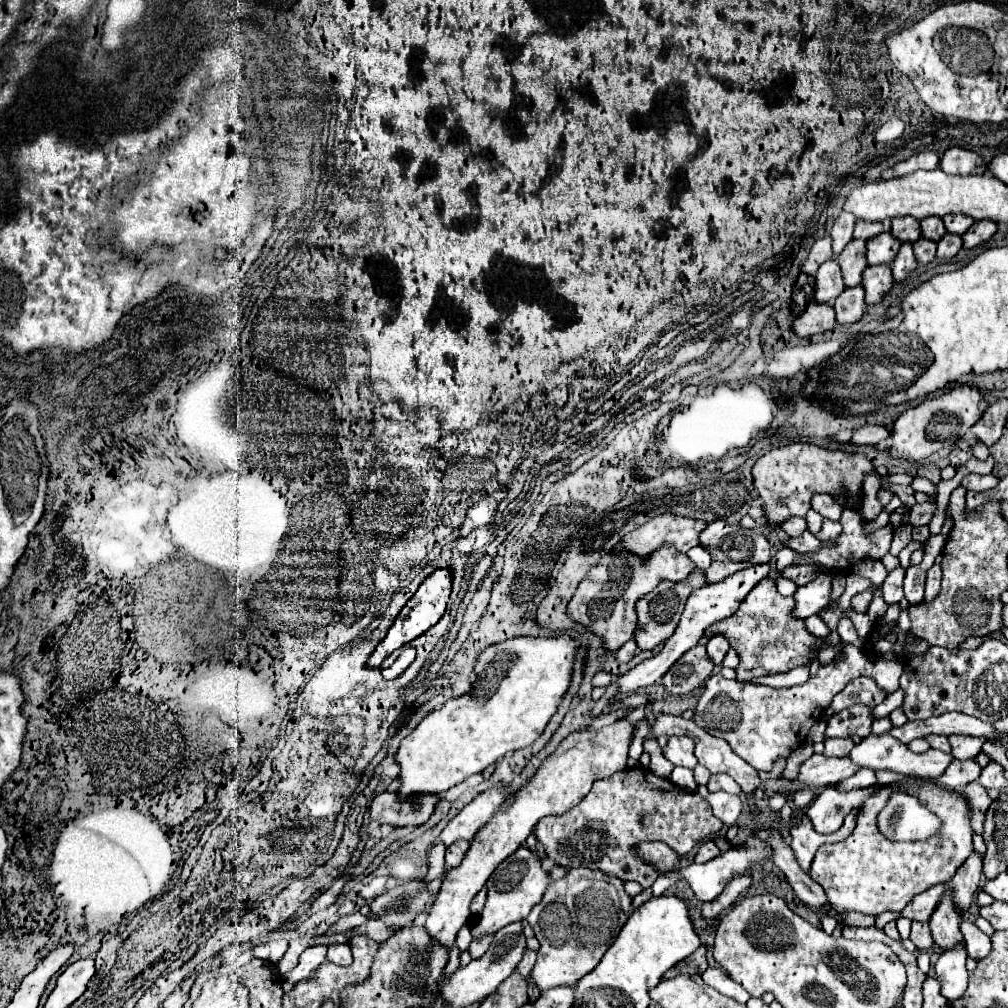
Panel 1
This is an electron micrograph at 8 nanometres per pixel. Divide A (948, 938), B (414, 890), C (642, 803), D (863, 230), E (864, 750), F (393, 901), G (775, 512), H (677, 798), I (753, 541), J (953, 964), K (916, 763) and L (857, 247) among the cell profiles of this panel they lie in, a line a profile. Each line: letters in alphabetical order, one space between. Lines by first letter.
A
B F
C H
D
E K
G
I
J
L

